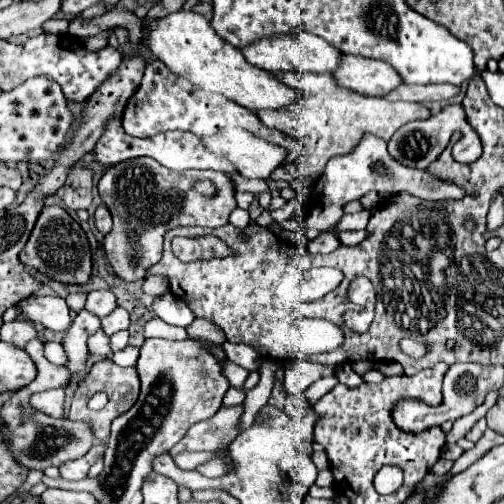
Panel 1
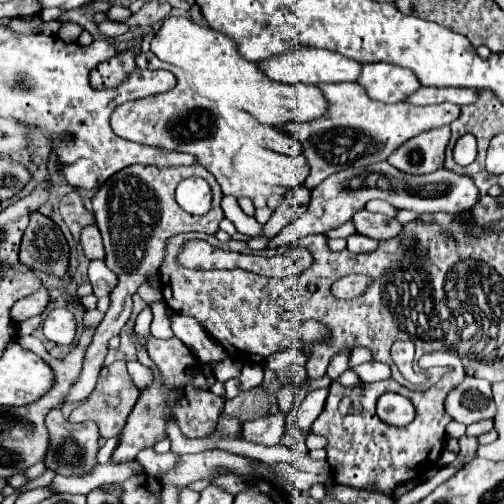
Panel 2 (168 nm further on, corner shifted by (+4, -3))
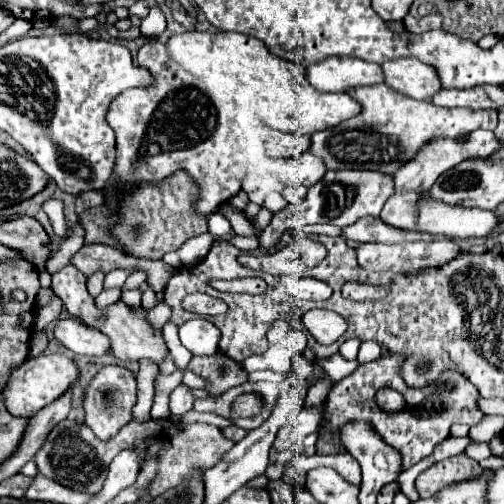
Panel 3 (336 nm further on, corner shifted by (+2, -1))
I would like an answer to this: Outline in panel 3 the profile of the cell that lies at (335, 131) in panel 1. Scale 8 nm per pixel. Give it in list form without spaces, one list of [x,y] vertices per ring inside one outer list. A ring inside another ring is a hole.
[[[386,83],[352,87],[346,93],[360,103],[362,111],[336,127],[322,129],[312,135],[310,153],[318,155],[326,169],[378,169],[382,173],[394,173],[398,165],[404,165],[420,145],[434,137],[456,139],[458,135],[474,129],[496,129],[498,125],[496,109],[474,111],[462,107],[436,107],[428,101],[402,97],[400,93],[390,91]]]

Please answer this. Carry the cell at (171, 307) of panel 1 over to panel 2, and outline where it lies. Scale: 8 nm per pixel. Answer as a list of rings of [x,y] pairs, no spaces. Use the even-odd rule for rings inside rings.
[[[174,313],[172,331],[192,351],[192,355],[196,355],[196,359],[200,363],[214,363],[214,361],[222,361],[226,357],[220,343],[216,343],[216,339],[212,339],[204,331],[204,327],[200,323],[196,323],[196,319],[192,319],[192,317]]]

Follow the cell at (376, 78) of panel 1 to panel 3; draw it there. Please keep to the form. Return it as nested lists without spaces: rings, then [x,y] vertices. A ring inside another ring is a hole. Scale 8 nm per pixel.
[[[402,57],[386,61],[382,65],[384,83],[400,95],[412,99],[428,99],[442,87],[438,75],[428,65],[422,65],[418,59]]]

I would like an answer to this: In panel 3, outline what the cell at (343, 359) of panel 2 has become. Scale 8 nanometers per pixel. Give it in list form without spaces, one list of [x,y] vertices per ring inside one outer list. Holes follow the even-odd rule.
[[[348,339],[348,341],[344,341],[344,343],[340,345],[340,355],[342,355],[344,359],[348,359],[348,361],[354,361],[356,355],[358,355],[358,345],[360,345],[358,339]]]

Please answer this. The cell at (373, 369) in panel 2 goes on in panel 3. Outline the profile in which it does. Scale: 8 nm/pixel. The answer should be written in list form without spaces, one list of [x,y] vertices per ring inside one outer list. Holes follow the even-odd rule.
[[[336,353],[334,357],[330,357],[330,359],[322,361],[322,363],[318,363],[318,365],[324,369],[324,375],[330,377],[330,379],[334,379],[334,381],[340,381],[340,379],[346,377],[348,373],[354,373],[352,363],[346,361],[346,359],[342,359],[338,353]]]

